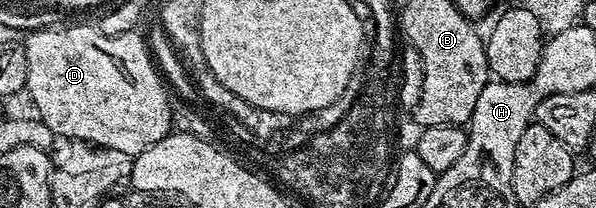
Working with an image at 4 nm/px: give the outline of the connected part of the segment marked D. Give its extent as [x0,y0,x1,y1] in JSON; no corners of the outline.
[25,25,173,157]

